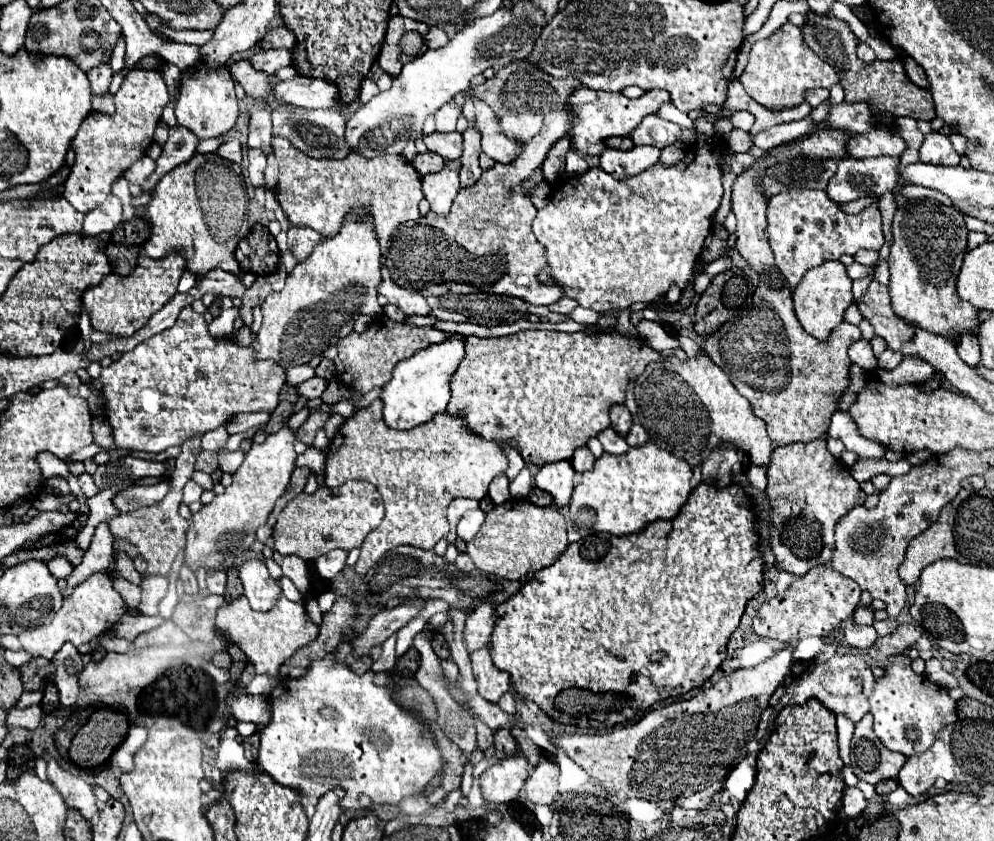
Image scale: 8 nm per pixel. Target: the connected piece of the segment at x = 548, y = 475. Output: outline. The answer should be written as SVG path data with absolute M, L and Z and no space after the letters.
M568 461L562 463L548 463L536 473L536 485L552 495L554 507L562 509L568 505L572 491L574 491L574 469Z

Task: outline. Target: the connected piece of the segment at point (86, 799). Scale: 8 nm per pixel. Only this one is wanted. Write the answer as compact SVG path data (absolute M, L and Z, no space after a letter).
M48 753L44 755L44 759L48 763L48 781L60 791L64 803L70 809L80 811L86 821L92 821L92 817L98 813L92 787L84 779L78 779L76 775L64 771Z

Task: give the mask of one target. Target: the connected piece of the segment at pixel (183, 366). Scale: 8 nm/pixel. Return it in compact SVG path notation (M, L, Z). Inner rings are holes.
M184 307L172 329L166 329L134 351L122 353L118 361L112 361L100 375L104 387L104 413L114 433L118 457L126 457L132 451L162 453L170 445L182 445L186 439L204 435L220 425L226 425L234 415L250 411L274 411L278 405L280 389L286 381L286 373L274 361L256 361L252 347L240 347L228 339L216 339L208 335L208 323L192 307Z

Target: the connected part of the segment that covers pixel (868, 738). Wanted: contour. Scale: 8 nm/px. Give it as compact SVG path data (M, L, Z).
M868 713L854 731L852 739L852 769L860 781L876 785L884 779L896 779L906 763L904 755L886 751L872 729L872 715Z

